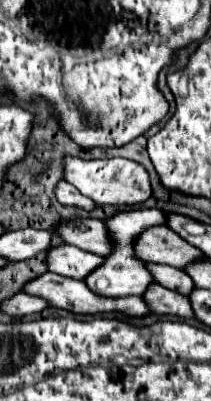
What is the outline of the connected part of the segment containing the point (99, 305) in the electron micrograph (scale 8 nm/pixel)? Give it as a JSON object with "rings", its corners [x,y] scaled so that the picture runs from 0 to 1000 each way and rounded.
{"rings":[[[199,681],[180,686],[171,696],[133,701],[104,721],[114,731],[133,736],[171,736],[190,746],[209,746],[227,761],[246,766],[275,766],[275,771],[313,771],[313,776],[341,776],[341,781],[512,781],[512,776],[588,776],[607,786],[635,786],[635,791],[673,791],[673,786],[701,786],[711,771],[692,766],[692,756],[673,751],[673,741],[569,741],[569,746],[521,746],[521,741],[474,741],[455,731],[436,731],[398,701],[341,701],[332,691],[284,691],[275,681]]]}

